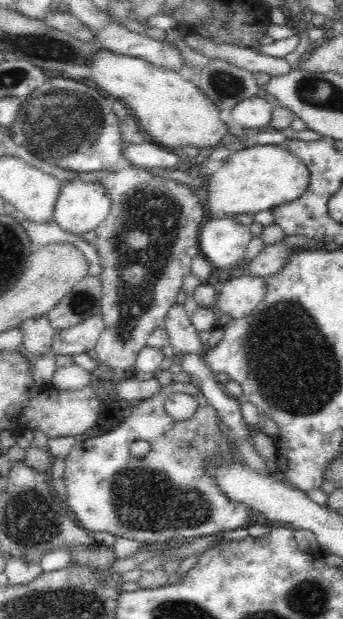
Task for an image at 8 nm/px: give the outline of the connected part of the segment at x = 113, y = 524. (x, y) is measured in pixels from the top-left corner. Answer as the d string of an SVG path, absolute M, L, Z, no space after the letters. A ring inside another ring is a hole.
M172 381L167 387L162 387L159 394L141 400L129 417L112 431L74 444L64 459L62 478L66 493L63 504L86 531L107 531L115 536L139 541L144 546L160 541L169 542L176 537L194 539L248 526L256 520L255 514L245 505L230 501L203 471L205 461L212 456L218 456L220 462L226 464L232 458L238 458L233 444L220 433L220 423L222 421L217 411L207 402L200 389L189 382ZM172 393L187 393L197 401L196 411L190 419L174 421L170 418L164 405ZM139 440L150 443L150 451L142 458L130 454L130 444Z

